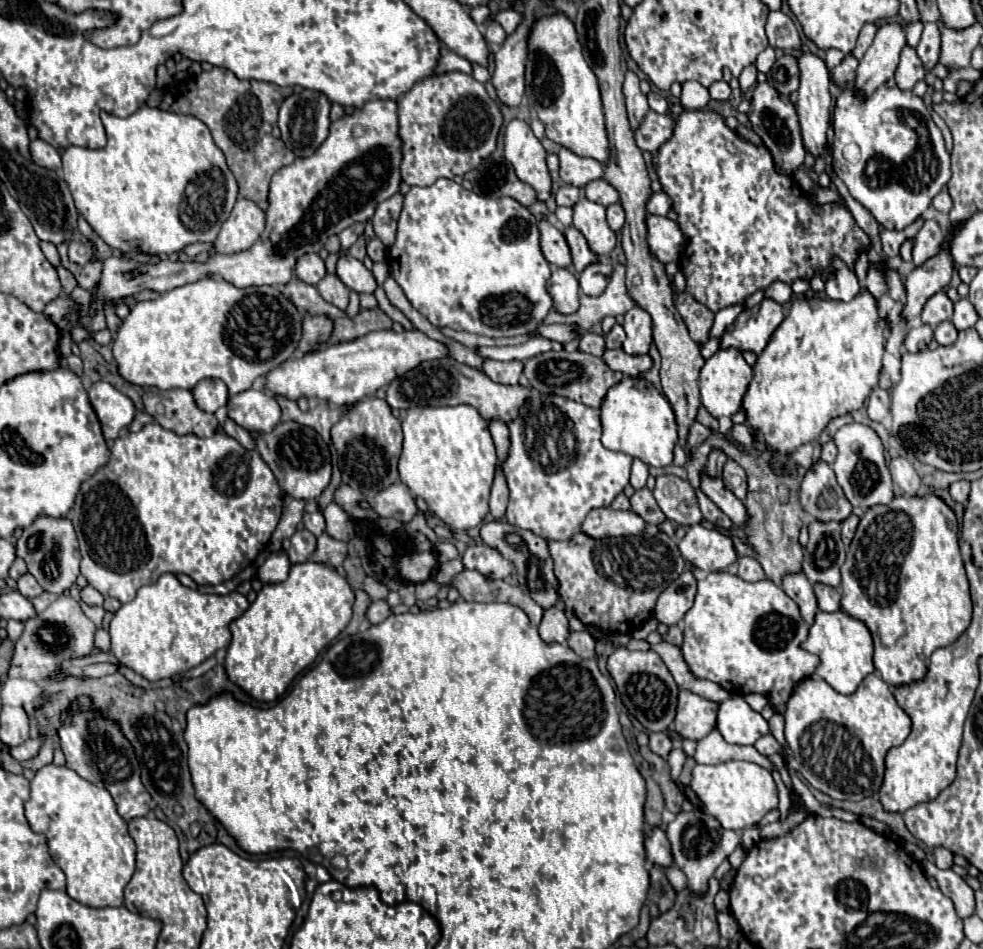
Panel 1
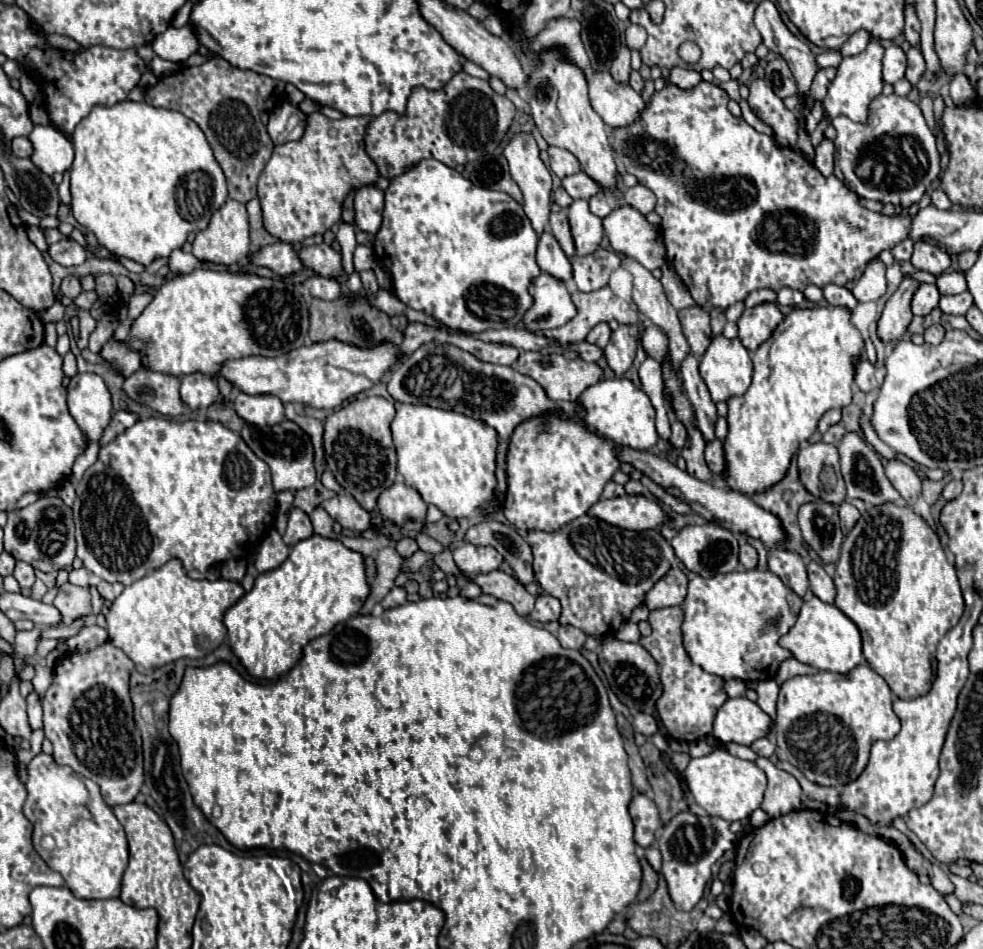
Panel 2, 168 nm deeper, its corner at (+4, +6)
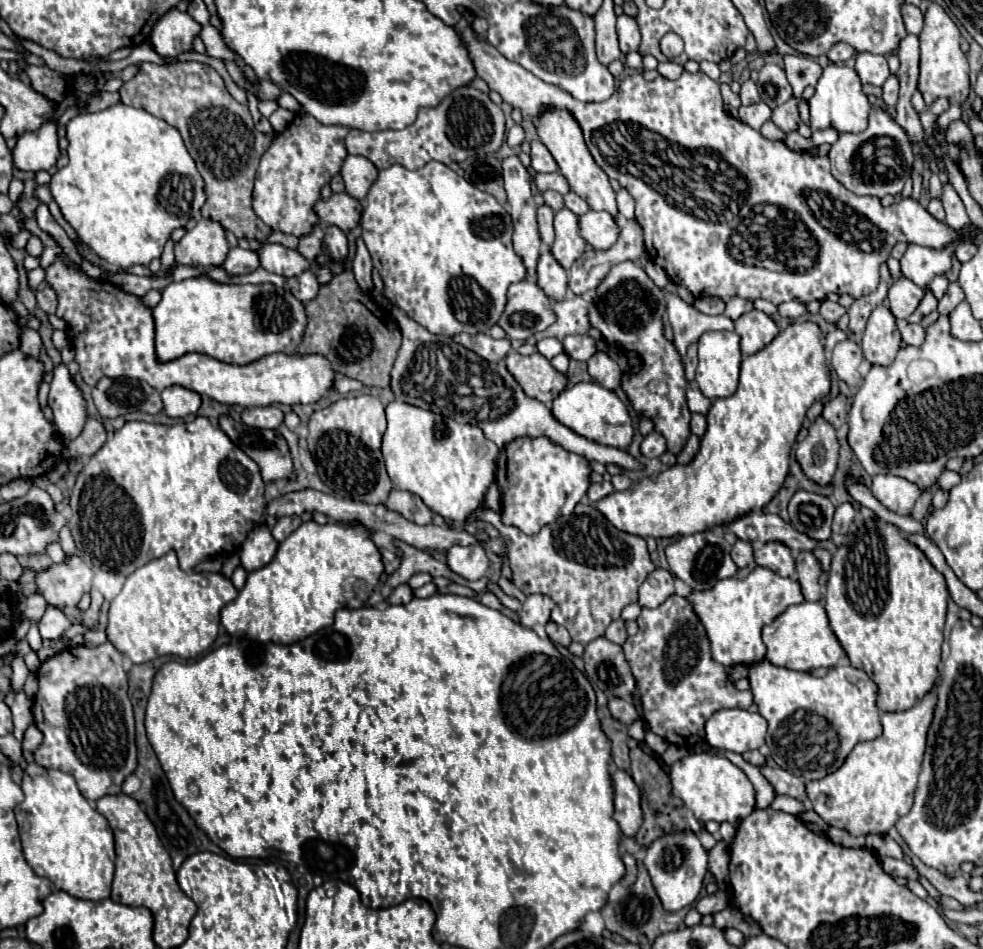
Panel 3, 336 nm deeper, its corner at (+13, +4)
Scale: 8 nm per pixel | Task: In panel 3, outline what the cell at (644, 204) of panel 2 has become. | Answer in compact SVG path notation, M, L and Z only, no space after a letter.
M620 188L618 190L618 210L620 210L620 216L626 218L626 220L634 218L634 208L636 208L636 202L630 196L630 192L624 190L624 188Z

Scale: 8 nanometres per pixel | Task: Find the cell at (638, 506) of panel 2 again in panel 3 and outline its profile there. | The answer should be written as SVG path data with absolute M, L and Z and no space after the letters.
M792 322L770 344L742 360L736 394L712 402L700 452L688 466L676 464L656 480L646 478L624 492L612 492L598 500L596 508L618 530L642 538L694 534L732 522L748 510L762 510L784 484L790 450L808 408L828 394L824 334L816 322Z

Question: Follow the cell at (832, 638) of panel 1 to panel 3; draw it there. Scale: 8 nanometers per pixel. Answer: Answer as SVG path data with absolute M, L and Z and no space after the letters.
M802 602L790 606L770 626L764 626L762 640L768 648L766 660L770 660L774 666L784 666L790 670L812 670L822 666L830 668L836 666L844 656L844 648L832 632L826 610L820 602Z

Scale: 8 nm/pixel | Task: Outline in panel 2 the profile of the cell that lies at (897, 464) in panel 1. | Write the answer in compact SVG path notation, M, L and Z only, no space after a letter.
M891 460L885 464L885 476L907 502L917 500L917 496L921 494L921 480L917 478L917 474L913 472L911 466L907 466L899 460Z

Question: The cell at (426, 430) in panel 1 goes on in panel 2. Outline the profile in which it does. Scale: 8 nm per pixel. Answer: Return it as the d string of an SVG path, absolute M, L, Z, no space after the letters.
M397 402L395 406L397 414L391 432L397 450L397 472L405 478L405 484L415 488L427 504L435 504L445 516L455 520L471 516L485 500L493 498L499 444L495 428L425 404Z

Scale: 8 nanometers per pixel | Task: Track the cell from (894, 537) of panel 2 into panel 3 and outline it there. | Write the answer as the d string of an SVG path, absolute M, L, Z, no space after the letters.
M868 518L864 520L862 526L854 528L854 532L850 532L844 540L842 546L838 546L836 554L832 556L832 566L828 572L828 582L826 582L826 596L828 596L828 618L830 618L830 626L836 634L836 638L840 640L842 648L846 650L850 662L854 668L862 668L876 684L878 684L878 706L880 710L886 712L898 712L898 710L908 710L912 708L916 702L920 702L924 698L924 694L928 690L932 690L936 678L938 678L938 664L940 664L940 650L942 650L942 642L944 642L944 620L946 620L946 606L948 606L948 586L944 576L932 566L932 562L928 562L926 554L912 544L906 536L902 536L902 530L896 524L890 522L882 522L880 518Z

